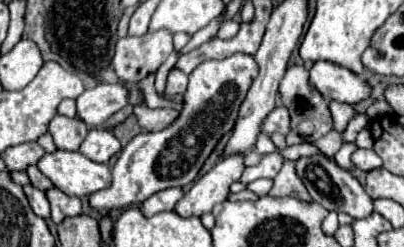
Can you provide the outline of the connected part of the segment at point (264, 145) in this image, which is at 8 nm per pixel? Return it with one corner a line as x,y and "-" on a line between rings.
261,132
259,138
257,138
257,144
255,144
255,150
257,150
259,154
269,154
271,150
277,150
277,148
275,148
271,136
269,136
267,132

